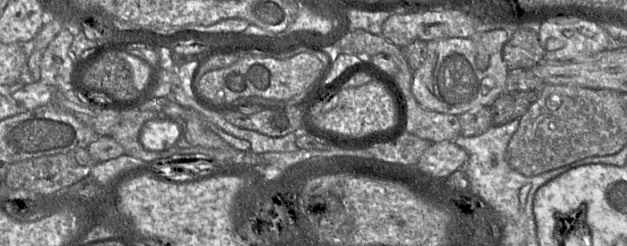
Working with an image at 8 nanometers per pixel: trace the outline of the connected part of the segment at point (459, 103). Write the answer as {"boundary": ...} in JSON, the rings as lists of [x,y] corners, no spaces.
{"boundary":[[[495,29],[483,32],[480,38],[490,57],[490,64],[486,70],[477,68],[476,42],[471,38],[445,38],[427,41],[427,55],[423,63],[413,71],[411,83],[412,93],[424,109],[459,116],[471,109],[483,106],[490,108],[496,98],[504,93],[509,69],[502,57],[502,49],[509,40],[509,34],[503,29]]]}

